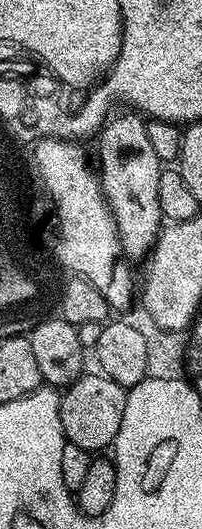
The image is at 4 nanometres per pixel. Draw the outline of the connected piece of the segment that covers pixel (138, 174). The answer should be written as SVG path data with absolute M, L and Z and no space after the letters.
M124 112L109 117L100 127L98 141L100 141L100 166L98 162L98 177L104 187L104 199L116 221L116 231L120 237L120 248L125 259L149 257L150 251L156 245L156 238L162 229L162 215L158 204L158 180L162 164L154 147L150 144L150 136L146 136L146 122L139 113Z

